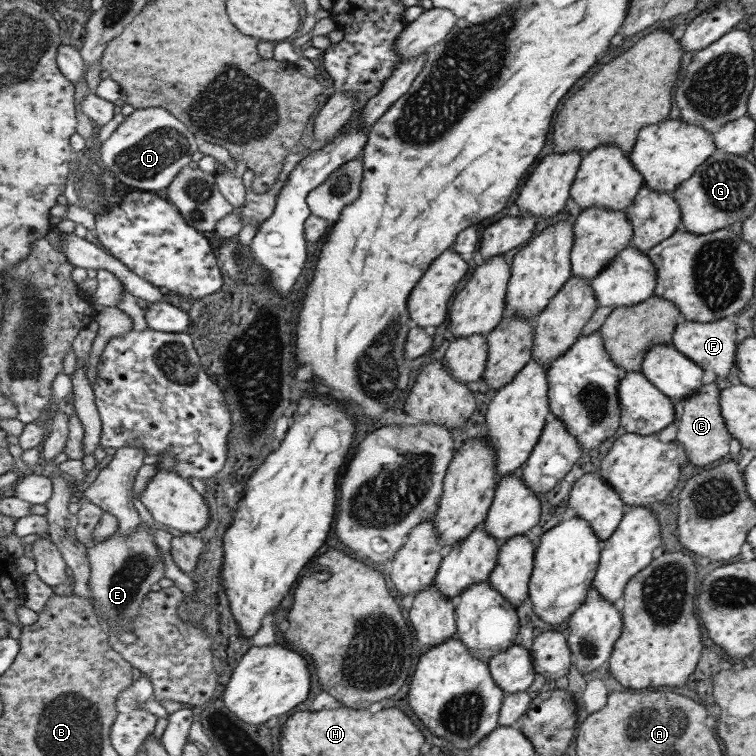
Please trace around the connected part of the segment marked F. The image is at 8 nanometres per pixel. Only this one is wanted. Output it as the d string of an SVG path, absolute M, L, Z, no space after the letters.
M727 318L712 320L711 322L691 322L682 320L672 332L670 343L692 360L703 370L711 370L716 378L725 378L729 368L734 366L736 351L736 327Z

